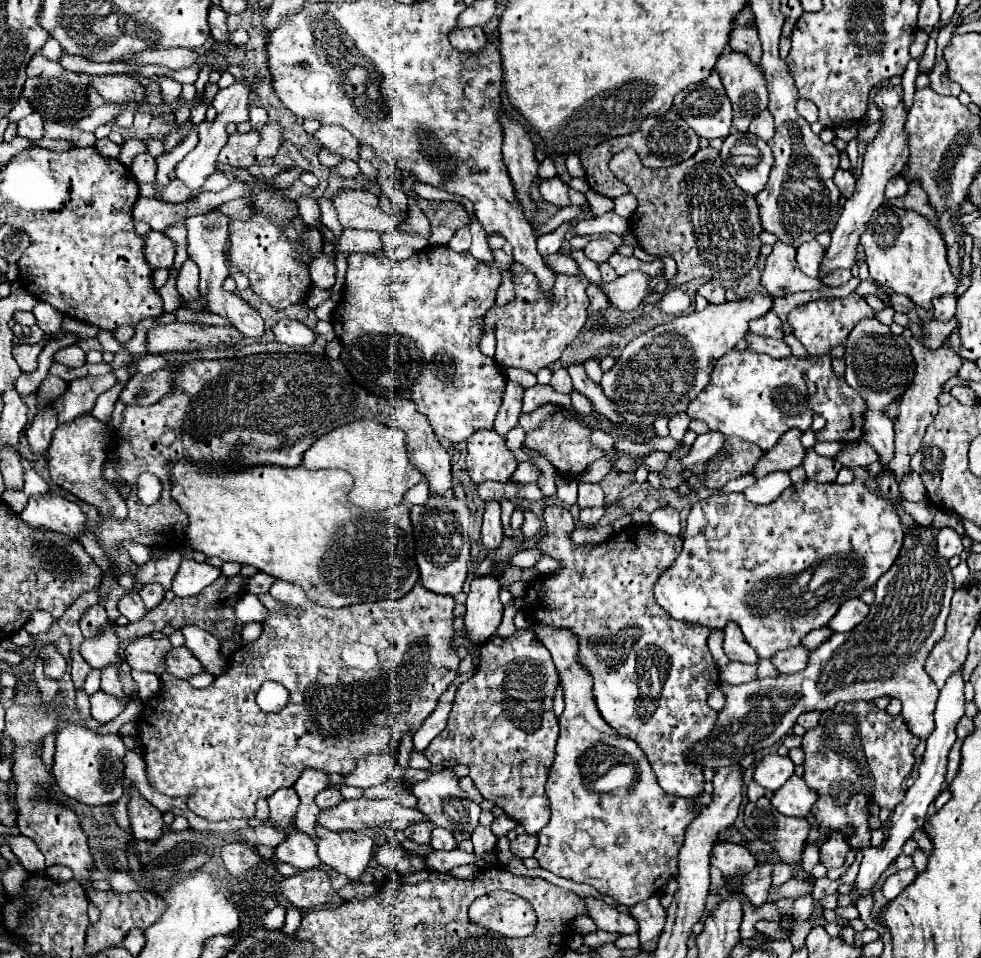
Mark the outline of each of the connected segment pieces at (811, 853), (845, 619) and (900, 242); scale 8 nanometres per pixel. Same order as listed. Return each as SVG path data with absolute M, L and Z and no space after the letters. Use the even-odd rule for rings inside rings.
M814 842L804 844L804 850L802 850L802 866L804 866L804 870L814 868L818 862L820 862L820 846L814 844Z
M852 598L840 606L840 612L834 616L834 620L828 624L828 628L832 632L850 632L866 616L868 616L868 604L864 604L860 598Z
M888 202L874 212L866 232L860 236L866 252L866 264L870 278L882 286L892 288L898 294L908 296L916 306L932 310L932 300L944 294L952 294L958 286L956 274L952 274L946 260L946 244L936 226L914 210L902 210Z

